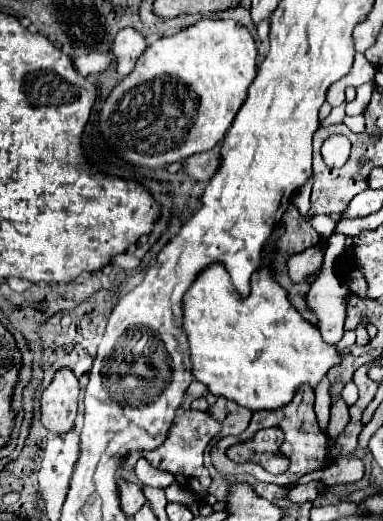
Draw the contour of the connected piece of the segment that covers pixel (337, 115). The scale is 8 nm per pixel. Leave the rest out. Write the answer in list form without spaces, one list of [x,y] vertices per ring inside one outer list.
[[[342,102],[338,108],[334,108],[332,112],[330,112],[330,116],[326,118],[326,120],[322,120],[322,126],[330,126],[330,124],[340,124],[342,120],[344,120],[344,108],[346,108],[346,102]]]

